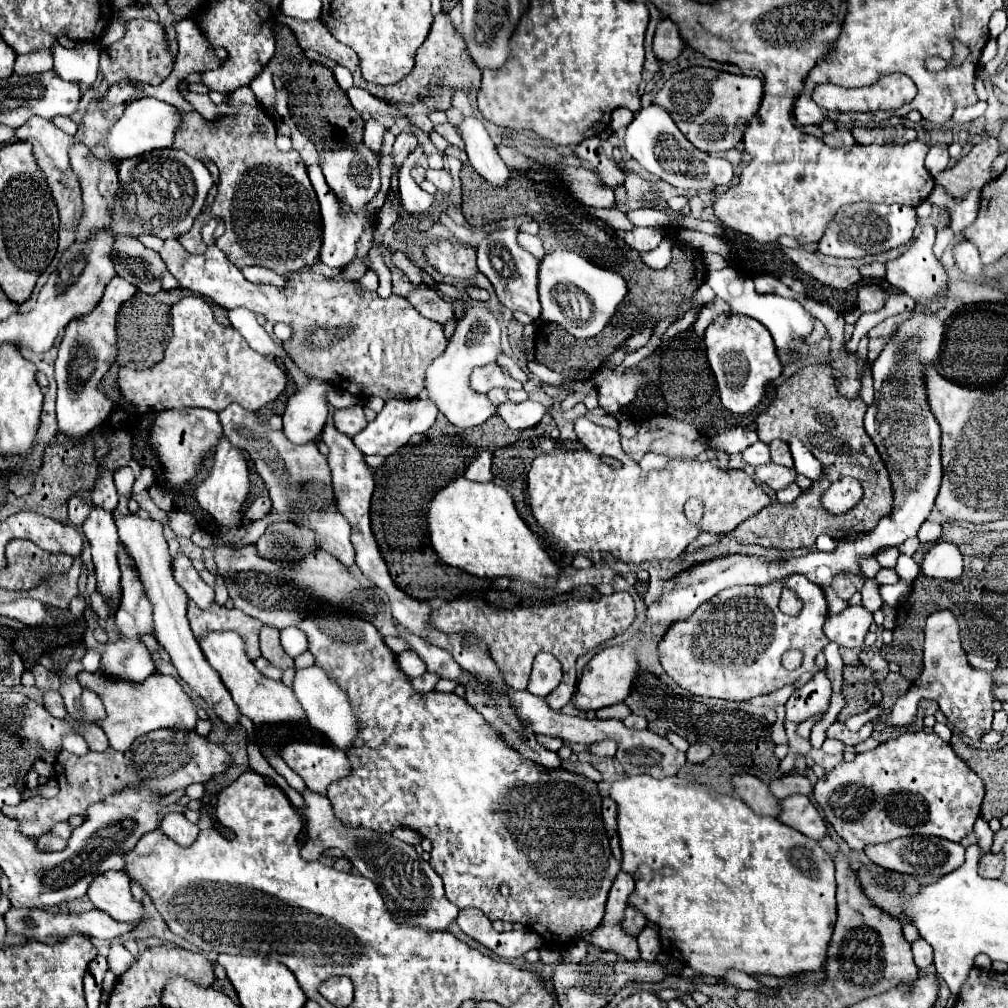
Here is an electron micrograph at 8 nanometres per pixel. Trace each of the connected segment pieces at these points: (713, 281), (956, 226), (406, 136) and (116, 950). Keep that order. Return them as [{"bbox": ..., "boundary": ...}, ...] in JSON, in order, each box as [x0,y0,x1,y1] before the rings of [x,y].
[{"bbox":[706,267,813,353],"boundary":[[[725,267],[721,271],[712,271],[707,275],[706,283],[710,285],[714,293],[729,303],[731,311],[733,313],[739,313],[739,315],[749,315],[753,319],[757,319],[759,323],[763,323],[769,333],[773,335],[773,341],[777,345],[779,351],[787,353],[787,351],[793,351],[795,343],[797,341],[803,341],[811,329],[813,329],[813,317],[809,313],[805,313],[805,309],[801,309],[801,305],[793,299],[785,299],[785,297],[779,297],[779,295],[761,295],[755,291],[755,285],[753,285],[753,279],[741,275],[737,269],[733,267]]]},{"bbox":[927,185,979,235],"boundary":[[[935,185],[927,201],[931,201],[931,205],[943,207],[951,215],[951,229],[955,231],[955,235],[961,235],[961,231],[975,221],[977,211],[979,211],[979,191],[977,189],[967,191],[965,197],[953,197],[941,185]]]},{"bbox":[393,133,417,169],"boundary":[[[401,133],[393,145],[393,167],[401,169],[403,163],[407,161],[407,157],[415,151],[417,147],[417,137],[413,133]]]},{"bbox":[107,943,135,977],"boundary":[[[115,943],[115,945],[111,945],[111,949],[109,949],[107,961],[109,961],[109,969],[119,977],[119,975],[125,973],[125,969],[135,961],[135,957],[133,957],[121,943]]]}]

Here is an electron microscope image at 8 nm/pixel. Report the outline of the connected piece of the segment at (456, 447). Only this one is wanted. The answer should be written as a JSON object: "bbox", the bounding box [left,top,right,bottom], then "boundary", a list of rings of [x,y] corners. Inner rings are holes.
{"bbox":[371,413,551,599],"boundary":[[[439,413],[433,427],[423,433],[419,445],[405,445],[393,457],[387,457],[385,463],[375,471],[375,491],[371,501],[371,525],[375,539],[381,547],[381,553],[389,565],[393,581],[409,595],[417,599],[433,597],[461,597],[469,591],[487,591],[489,581],[473,577],[461,569],[445,565],[439,561],[437,553],[429,541],[427,529],[427,505],[433,495],[449,485],[453,479],[461,477],[469,463],[479,455],[479,451],[495,451],[499,447],[511,445],[521,439],[541,437],[551,423],[551,415],[545,415],[535,427],[513,431],[507,423],[493,415],[479,427],[457,429]],[[399,455],[399,457],[395,457]]]}

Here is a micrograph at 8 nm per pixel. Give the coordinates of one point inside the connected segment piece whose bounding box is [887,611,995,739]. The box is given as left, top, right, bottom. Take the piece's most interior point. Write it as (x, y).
(964, 695)

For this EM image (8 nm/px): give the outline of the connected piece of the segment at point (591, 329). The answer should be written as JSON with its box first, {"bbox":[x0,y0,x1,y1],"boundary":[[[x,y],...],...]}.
{"bbox":[539,249,627,339],"boundary":[[[557,249],[541,259],[539,269],[539,297],[541,297],[541,319],[561,325],[567,333],[579,339],[595,337],[603,331],[617,305],[627,295],[627,281],[611,271],[593,265],[575,251]]]}

